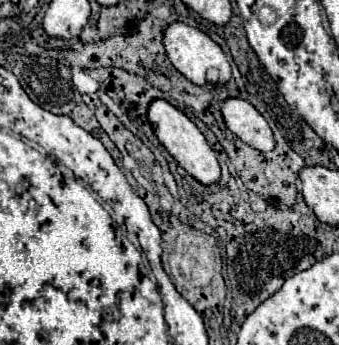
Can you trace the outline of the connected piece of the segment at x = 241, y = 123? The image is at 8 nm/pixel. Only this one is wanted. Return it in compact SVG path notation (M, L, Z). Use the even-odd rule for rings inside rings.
M228 98L222 104L222 116L228 130L232 130L248 146L260 152L274 150L276 142L268 122L250 102L242 98Z

